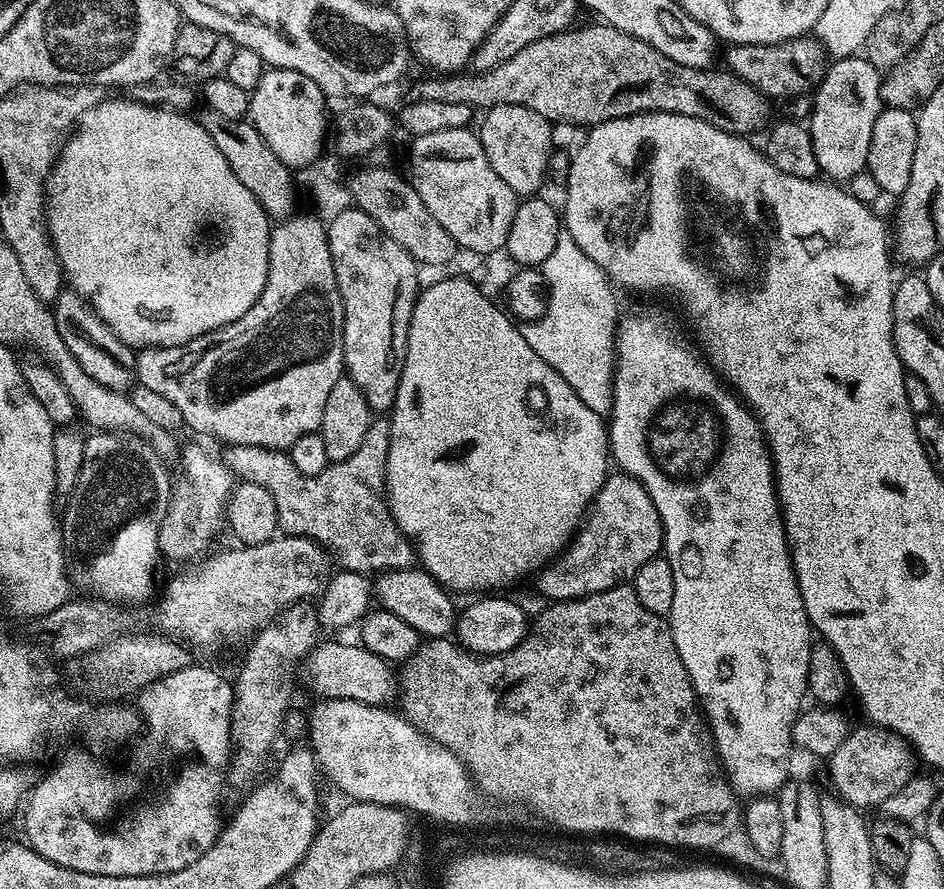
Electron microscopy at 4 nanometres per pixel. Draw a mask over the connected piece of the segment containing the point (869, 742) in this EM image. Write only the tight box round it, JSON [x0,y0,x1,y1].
[828,724,916,810]

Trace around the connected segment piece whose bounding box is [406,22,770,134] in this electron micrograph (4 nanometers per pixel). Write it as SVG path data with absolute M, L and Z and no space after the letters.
M595 23L589 28L577 27L530 42L530 46L518 50L514 58L489 72L468 76L448 74L412 84L408 88L407 103L416 104L419 100L460 102L473 110L487 110L499 104L520 104L557 125L595 126L623 116L664 112L668 112L669 117L689 116L692 121L704 120L729 134L756 132L769 123L769 97L742 82L732 72L715 72L712 66L682 66L654 50L654 46L614 26Z

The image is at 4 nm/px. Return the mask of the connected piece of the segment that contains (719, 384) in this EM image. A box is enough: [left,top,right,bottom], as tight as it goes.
[606,308,814,797]

